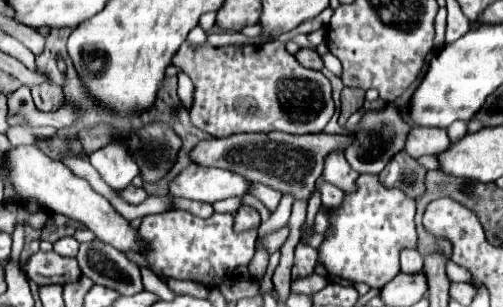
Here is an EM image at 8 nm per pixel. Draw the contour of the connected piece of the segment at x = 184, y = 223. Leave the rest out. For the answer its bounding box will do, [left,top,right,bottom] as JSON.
[138,210,258,284]

